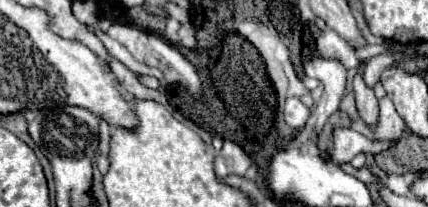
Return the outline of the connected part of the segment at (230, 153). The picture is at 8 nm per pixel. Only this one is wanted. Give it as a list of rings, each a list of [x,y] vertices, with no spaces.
[[[225,140],[223,148],[215,156],[215,174],[217,178],[225,178],[229,174],[243,176],[251,166],[251,158],[241,150],[241,146]]]

